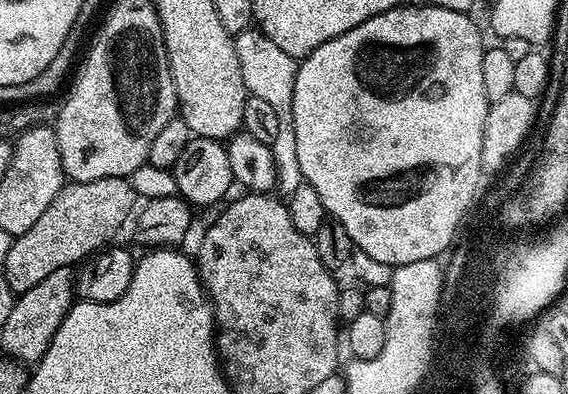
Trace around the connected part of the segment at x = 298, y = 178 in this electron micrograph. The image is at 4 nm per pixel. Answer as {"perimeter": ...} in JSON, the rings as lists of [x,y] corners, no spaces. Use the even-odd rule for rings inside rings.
{"perimeter":[[[248,29],[234,36],[237,65],[241,65],[241,81],[245,81],[248,95],[262,97],[277,112],[277,138],[271,142],[273,161],[277,165],[277,187],[284,196],[291,195],[303,183],[301,165],[297,162],[297,133],[293,125],[293,85],[299,63],[289,53],[284,53],[274,41],[258,29]]]}

